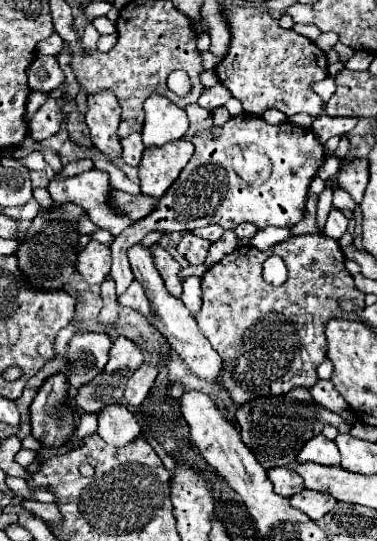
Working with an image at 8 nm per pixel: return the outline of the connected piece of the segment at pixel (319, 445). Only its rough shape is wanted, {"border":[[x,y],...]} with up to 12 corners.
{"border":[[323,435],[309,439],[299,463],[339,465],[339,449]]}

